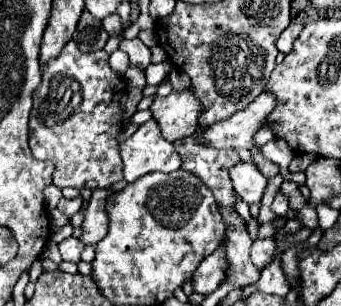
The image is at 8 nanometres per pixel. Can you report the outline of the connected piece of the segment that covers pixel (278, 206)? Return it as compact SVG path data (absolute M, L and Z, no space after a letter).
M278 193L270 209L276 213L276 217L286 217L286 211L288 211L288 197L282 195L282 193Z

